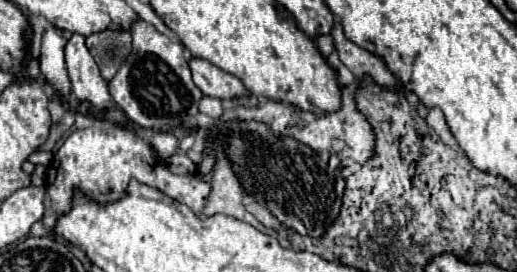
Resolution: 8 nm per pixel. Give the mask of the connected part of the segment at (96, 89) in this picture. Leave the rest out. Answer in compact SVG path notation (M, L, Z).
M71 34L65 44L65 64L71 78L71 92L77 100L91 102L95 112L115 106L111 102L107 82L101 78L99 66L85 46L85 36Z

